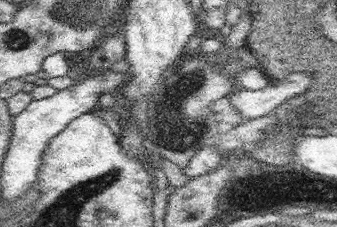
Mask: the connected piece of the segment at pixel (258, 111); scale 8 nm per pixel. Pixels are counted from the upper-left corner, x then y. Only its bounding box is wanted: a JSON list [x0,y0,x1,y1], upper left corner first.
[228,72,313,121]

